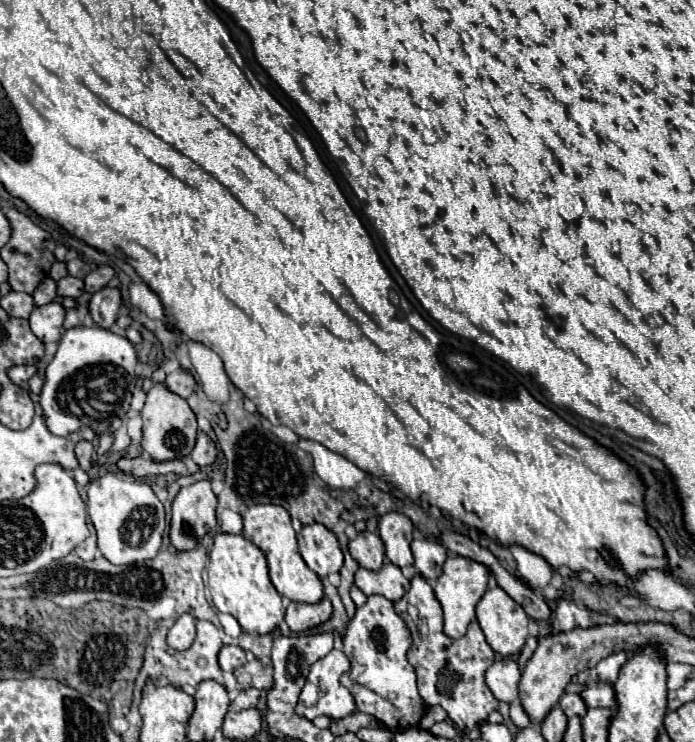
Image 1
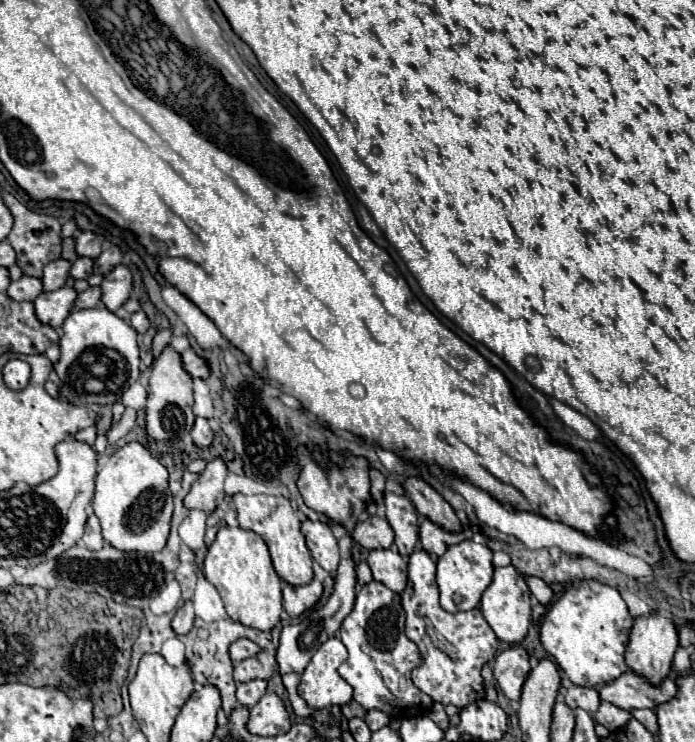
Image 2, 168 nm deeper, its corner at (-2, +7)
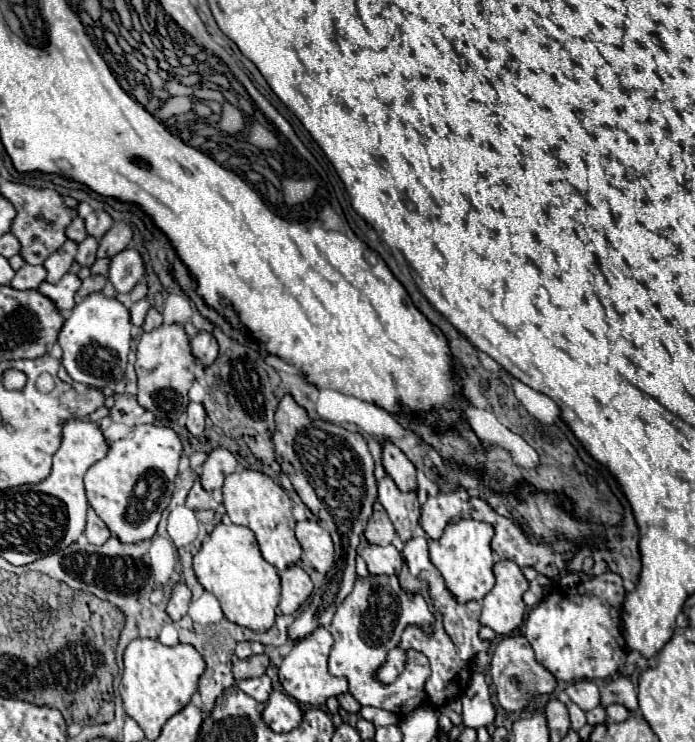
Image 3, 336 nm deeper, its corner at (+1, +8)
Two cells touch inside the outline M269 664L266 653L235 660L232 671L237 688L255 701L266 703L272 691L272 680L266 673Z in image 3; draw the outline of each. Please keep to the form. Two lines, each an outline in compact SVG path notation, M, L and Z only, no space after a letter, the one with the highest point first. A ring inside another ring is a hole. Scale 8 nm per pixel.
M266 653L249 656L249 658L237 659L233 665L233 676L236 681L246 678L263 676L270 664L269 655Z
M265 673L263 676L256 678L246 678L236 681L236 686L239 690L243 691L244 694L254 698L255 701L266 703L272 691L272 680L269 679L269 676Z

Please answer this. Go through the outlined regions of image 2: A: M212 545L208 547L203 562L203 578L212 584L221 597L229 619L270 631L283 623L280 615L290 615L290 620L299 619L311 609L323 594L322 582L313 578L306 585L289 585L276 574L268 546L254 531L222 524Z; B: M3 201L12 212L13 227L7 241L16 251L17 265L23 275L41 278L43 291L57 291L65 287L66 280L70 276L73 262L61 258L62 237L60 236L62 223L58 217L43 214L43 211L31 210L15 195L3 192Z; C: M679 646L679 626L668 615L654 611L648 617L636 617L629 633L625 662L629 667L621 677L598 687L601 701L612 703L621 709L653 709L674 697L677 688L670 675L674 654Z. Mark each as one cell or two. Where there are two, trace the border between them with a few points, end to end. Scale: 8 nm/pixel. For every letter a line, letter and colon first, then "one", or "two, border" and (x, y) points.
A: two, border (283, 582), (281, 585), (281, 605), (284, 614)
B: two, border (61, 258), (48, 262), (42, 269), (41, 277)
C: two, border (629, 670), (645, 676), (653, 683), (658, 683), (669, 675)

